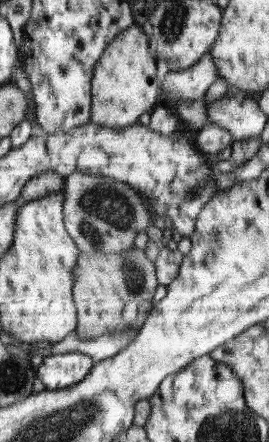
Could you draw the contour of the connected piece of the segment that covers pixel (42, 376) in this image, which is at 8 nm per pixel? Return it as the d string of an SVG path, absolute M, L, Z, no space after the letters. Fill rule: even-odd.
M80 352L50 355L36 368L37 377L46 390L64 390L82 381L95 363L88 354Z

